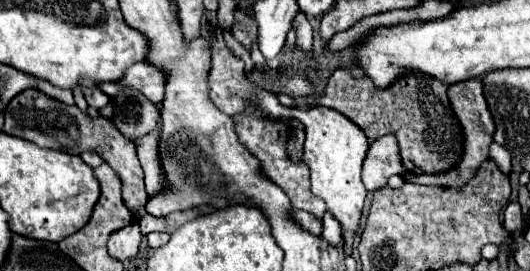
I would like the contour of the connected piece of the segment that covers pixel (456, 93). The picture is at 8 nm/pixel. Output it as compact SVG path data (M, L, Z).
M468 79L468 81L454 83L448 89L448 97L450 97L450 103L452 103L452 109L454 109L456 117L460 119L460 123L464 127L464 157L462 157L462 163L452 171L436 173L436 175L416 177L416 175L404 173L402 175L404 181L416 183L416 185L438 185L438 187L444 187L444 189L464 189L464 185L474 177L476 169L480 169L480 165L488 159L488 147L492 143L492 137L494 137L494 121L492 121L492 115L488 111L486 99L482 95L482 81L480 79Z

